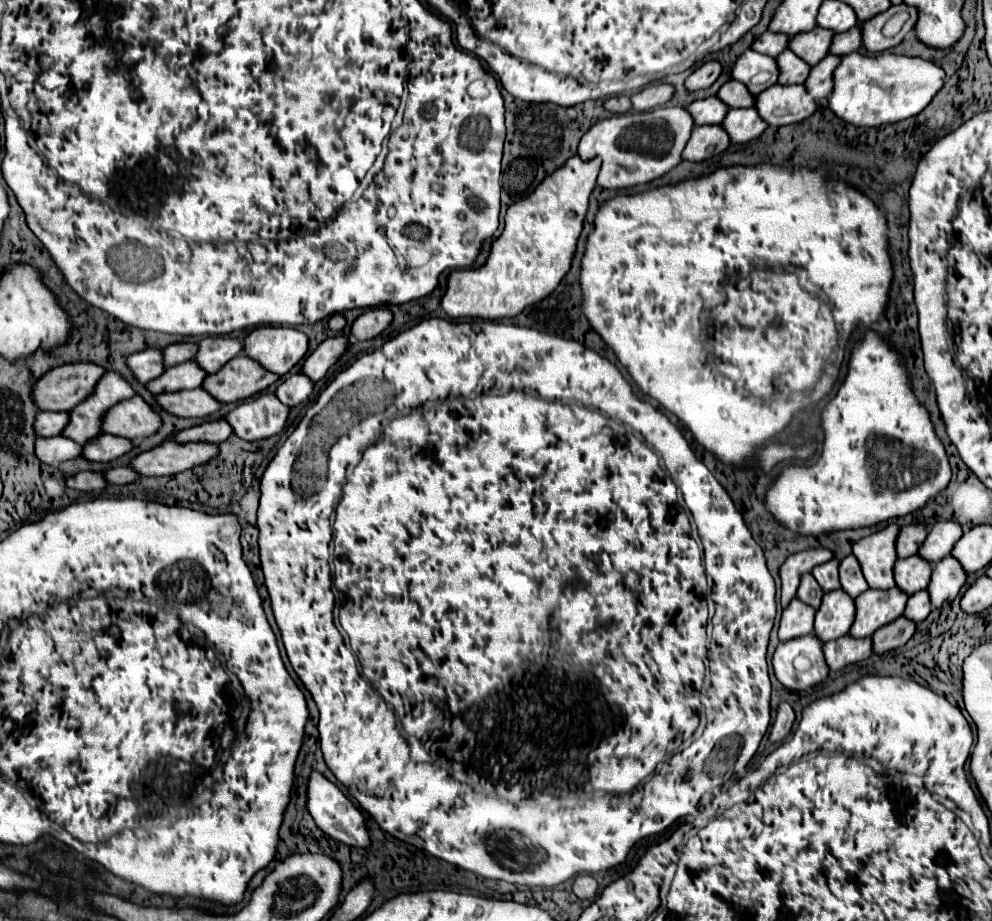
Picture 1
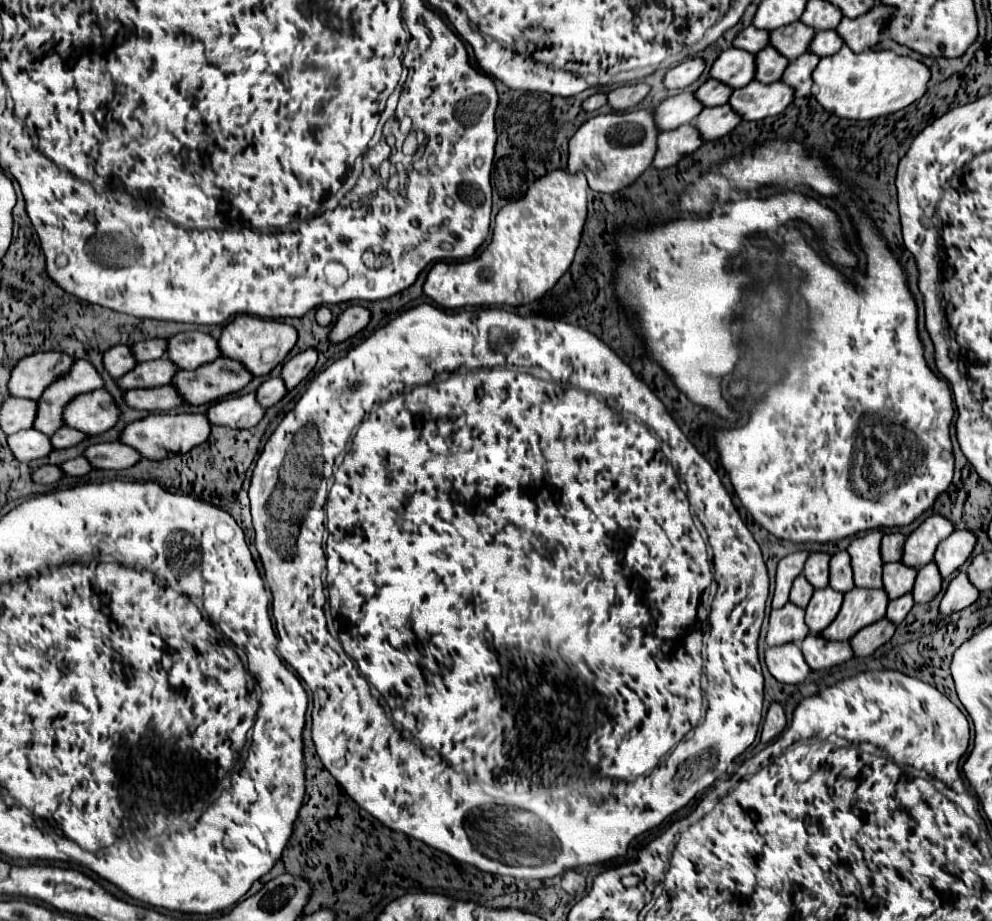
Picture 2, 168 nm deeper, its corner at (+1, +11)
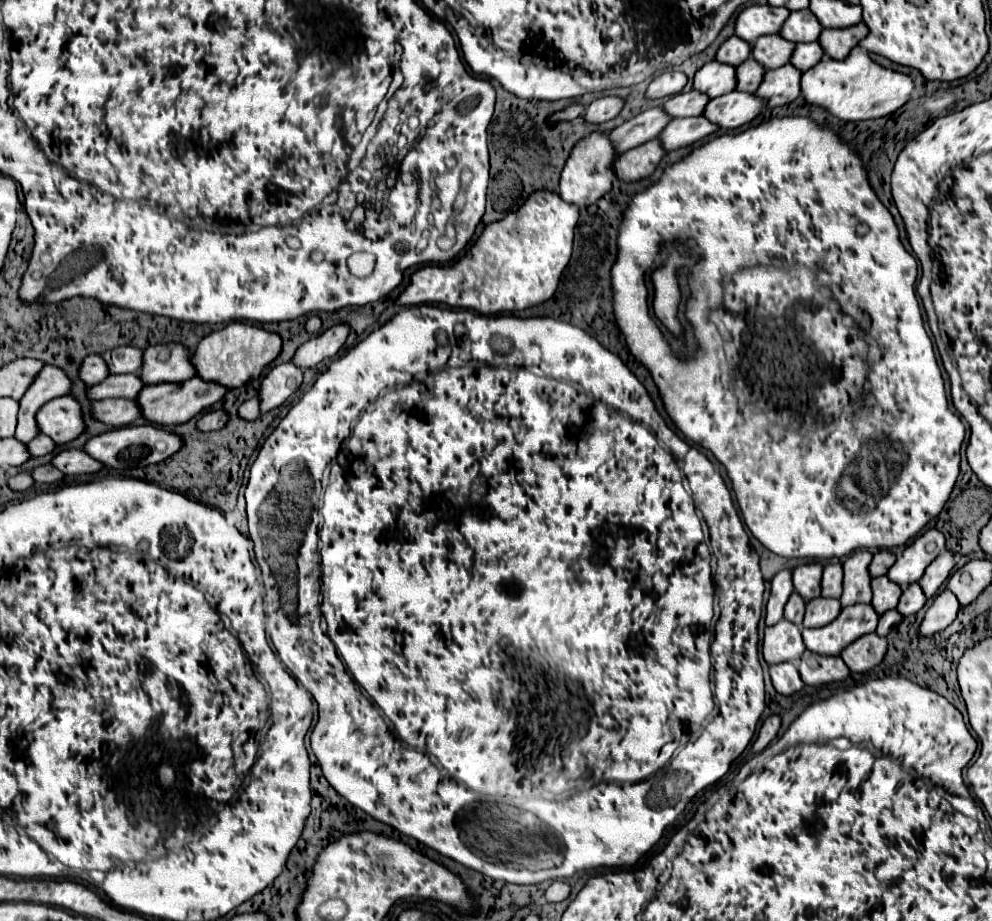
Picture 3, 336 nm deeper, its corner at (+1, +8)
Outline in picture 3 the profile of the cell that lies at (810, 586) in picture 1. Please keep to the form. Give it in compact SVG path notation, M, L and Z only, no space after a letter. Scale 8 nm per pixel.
M792 592L790 600L788 600L788 604L786 604L784 618L786 618L788 622L792 622L792 624L798 624L798 626L802 626L802 618L804 618L804 606L806 606L804 598L802 598L800 594Z

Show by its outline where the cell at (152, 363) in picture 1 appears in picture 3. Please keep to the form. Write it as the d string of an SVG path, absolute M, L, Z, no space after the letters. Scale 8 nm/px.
M90 354L84 358L82 366L80 366L80 378L86 386L92 384L100 384L100 380L104 380L108 376L108 370L104 368L104 360L98 354Z

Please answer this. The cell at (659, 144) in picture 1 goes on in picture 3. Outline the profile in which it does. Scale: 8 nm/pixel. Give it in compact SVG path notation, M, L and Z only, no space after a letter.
M592 132L588 138L578 142L576 148L572 150L572 154L562 170L558 196L564 202L576 204L576 206L594 204L598 198L602 198L606 192L610 192L610 188L614 184L612 158L616 158L616 156L612 156L612 148L608 148L608 140L604 140L604 132Z

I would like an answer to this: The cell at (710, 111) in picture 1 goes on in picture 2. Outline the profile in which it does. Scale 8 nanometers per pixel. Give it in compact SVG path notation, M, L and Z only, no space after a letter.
M680 93L680 95L664 99L654 109L654 113L656 113L656 123L660 131L670 131L680 125L692 123L700 115L702 109L704 105L696 99L694 93Z

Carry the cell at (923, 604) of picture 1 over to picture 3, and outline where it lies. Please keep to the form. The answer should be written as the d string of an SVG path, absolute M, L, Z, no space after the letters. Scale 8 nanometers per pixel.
M888 610L886 614L880 616L880 622L878 622L878 628L876 628L876 634L880 636L886 636L898 622L902 620L902 616L896 612L896 610Z

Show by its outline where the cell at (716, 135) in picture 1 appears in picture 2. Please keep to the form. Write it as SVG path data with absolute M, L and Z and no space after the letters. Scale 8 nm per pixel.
M692 123L672 131L664 131L658 137L658 153L652 165L658 169L676 165L684 155L696 153L702 145L704 145L704 139Z

